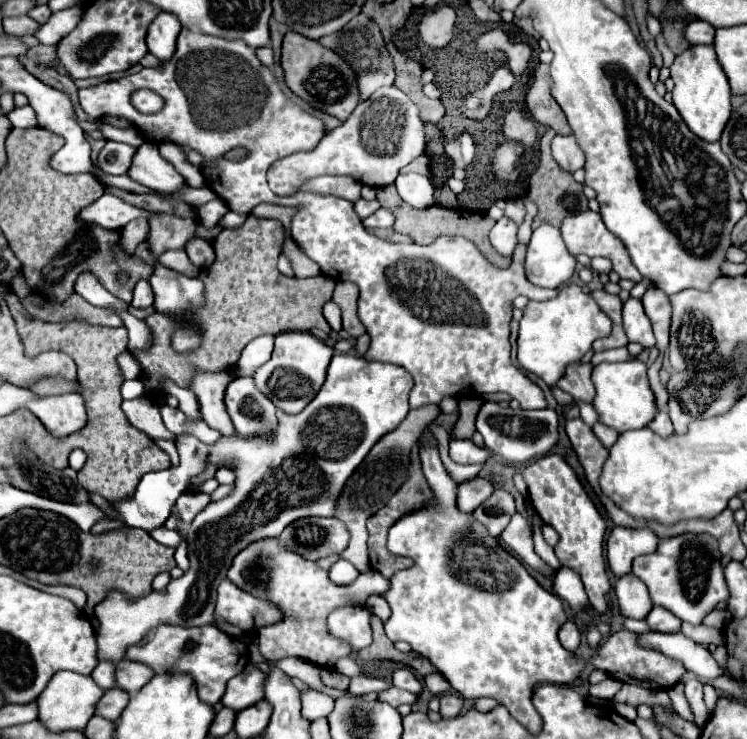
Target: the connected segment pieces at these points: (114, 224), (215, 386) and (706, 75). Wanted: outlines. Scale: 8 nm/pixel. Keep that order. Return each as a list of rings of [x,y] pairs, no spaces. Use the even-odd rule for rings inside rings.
[[[103,194],[97,202],[93,202],[91,206],[87,206],[85,210],[81,210],[77,214],[77,220],[81,222],[87,222],[87,224],[97,224],[101,228],[107,228],[111,232],[117,232],[121,230],[127,222],[135,220],[135,218],[149,218],[151,212],[145,212],[145,210],[139,210],[111,194]]]
[[[227,372],[217,374],[197,374],[197,380],[193,380],[191,390],[197,394],[201,404],[201,418],[207,422],[209,428],[221,432],[221,436],[235,436],[235,428],[229,420],[229,414],[225,410],[223,394],[233,380]]]
[[[699,44],[681,52],[671,66],[671,78],[675,82],[673,104],[689,130],[707,142],[719,140],[731,116],[731,90],[713,44]]]

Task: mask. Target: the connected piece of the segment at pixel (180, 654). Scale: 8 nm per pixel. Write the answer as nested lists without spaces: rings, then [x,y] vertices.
[[[161,624],[153,636],[149,636],[147,644],[129,646],[125,658],[147,664],[155,674],[189,674],[197,686],[201,702],[215,706],[225,692],[225,684],[247,666],[249,652],[241,640],[227,636],[215,626],[185,628],[175,624]]]

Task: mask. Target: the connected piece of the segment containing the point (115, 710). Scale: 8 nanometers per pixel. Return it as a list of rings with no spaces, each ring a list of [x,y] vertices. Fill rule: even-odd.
[[[111,688],[109,692],[103,694],[103,698],[97,702],[95,706],[95,714],[101,718],[107,718],[111,722],[117,720],[117,716],[121,716],[125,704],[129,702],[129,694],[121,692],[119,688]]]

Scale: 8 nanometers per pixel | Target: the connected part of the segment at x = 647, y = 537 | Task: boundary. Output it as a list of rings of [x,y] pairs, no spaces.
[[[613,528],[607,538],[607,562],[611,572],[621,578],[631,572],[631,562],[635,556],[655,552],[659,540],[651,530],[629,530]]]

